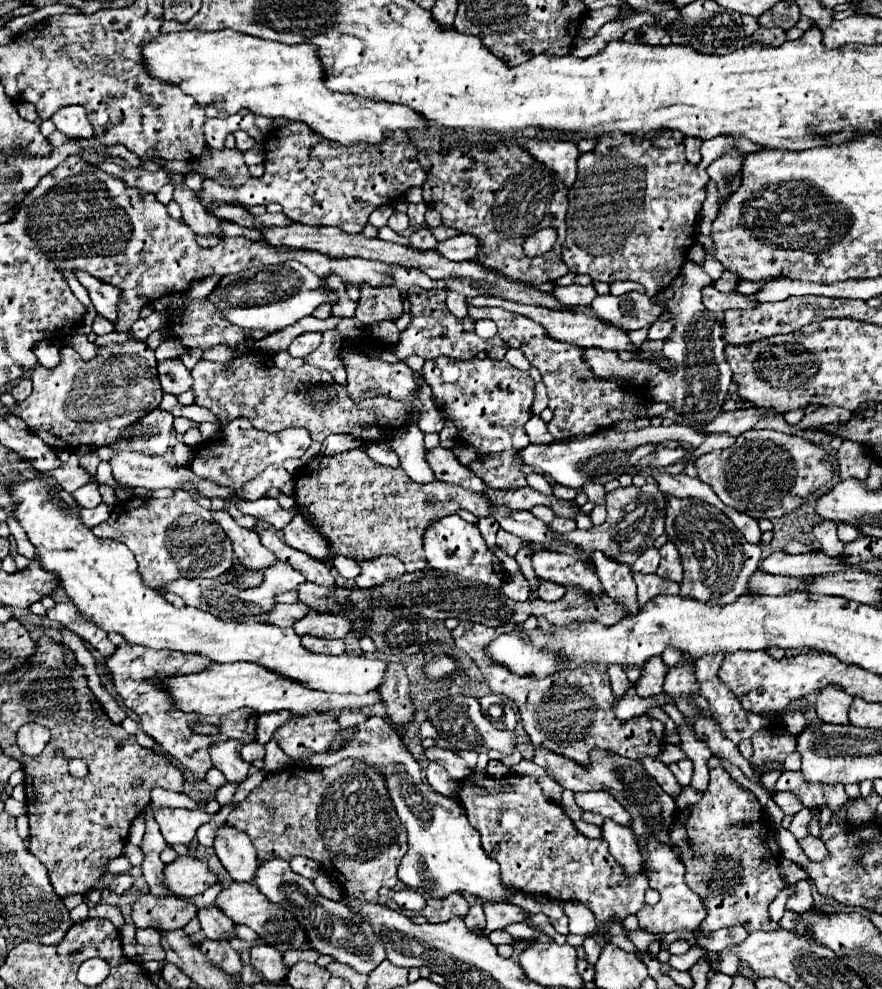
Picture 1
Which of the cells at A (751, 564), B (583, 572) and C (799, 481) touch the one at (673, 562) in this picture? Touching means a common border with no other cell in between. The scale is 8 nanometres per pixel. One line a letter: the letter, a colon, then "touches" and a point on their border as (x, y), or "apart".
A: touches (680, 559)
B: apart
C: apart

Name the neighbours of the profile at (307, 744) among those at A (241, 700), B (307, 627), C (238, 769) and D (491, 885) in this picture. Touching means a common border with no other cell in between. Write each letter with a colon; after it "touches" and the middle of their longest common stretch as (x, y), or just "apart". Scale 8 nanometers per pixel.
A: touches (316, 713)
B: apart
C: apart
D: touches (315, 755)

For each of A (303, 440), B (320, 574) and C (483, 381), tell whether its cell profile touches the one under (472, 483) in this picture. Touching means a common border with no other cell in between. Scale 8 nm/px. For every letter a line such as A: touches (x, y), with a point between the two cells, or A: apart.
A: apart
B: apart
C: touches (478, 476)

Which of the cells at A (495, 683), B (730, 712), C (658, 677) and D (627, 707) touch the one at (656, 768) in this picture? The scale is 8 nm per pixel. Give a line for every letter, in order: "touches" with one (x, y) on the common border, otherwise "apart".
A: touches (648, 755)
B: apart
C: apart
D: apart

